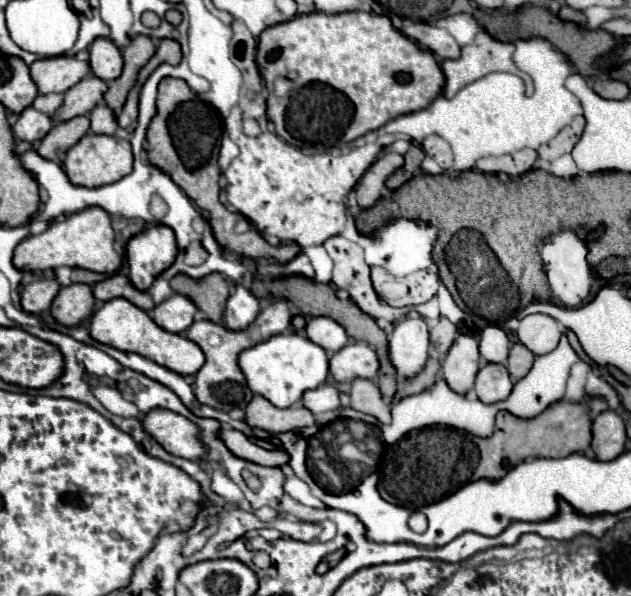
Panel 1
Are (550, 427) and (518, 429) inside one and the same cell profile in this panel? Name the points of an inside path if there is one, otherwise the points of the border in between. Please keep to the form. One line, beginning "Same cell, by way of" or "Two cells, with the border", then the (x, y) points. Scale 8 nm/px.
Same cell, by way of (535, 431)

